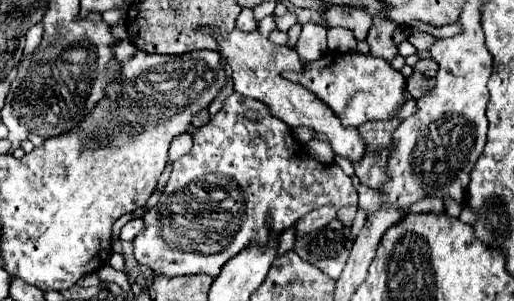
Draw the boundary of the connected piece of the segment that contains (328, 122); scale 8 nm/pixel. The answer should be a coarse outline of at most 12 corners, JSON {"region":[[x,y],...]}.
{"region":[[214,29],[234,91],[262,101],[292,129],[324,135],[334,155],[364,157],[358,129],[282,71],[300,72],[294,49],[258,31]]}

